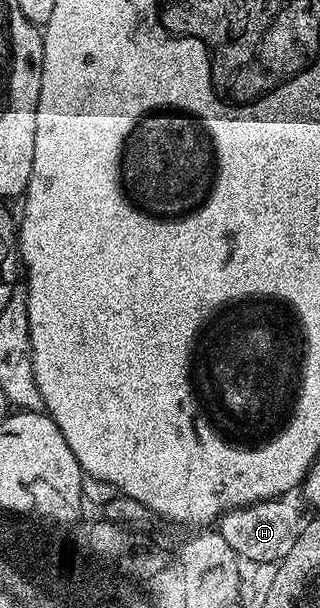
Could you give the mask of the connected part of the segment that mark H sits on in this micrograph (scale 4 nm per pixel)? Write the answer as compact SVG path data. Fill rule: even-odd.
M271 498L270 501L230 509L219 519L217 530L242 560L276 564L289 553L303 526L298 509L287 500L289 499Z

